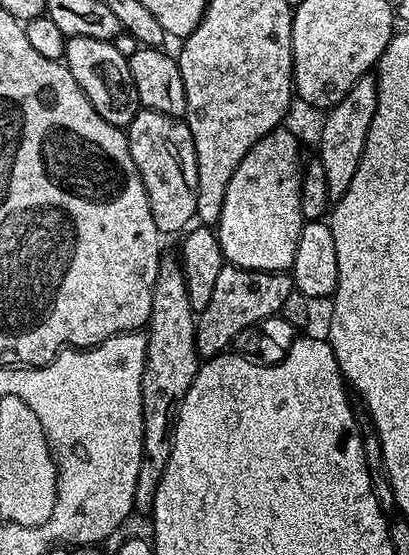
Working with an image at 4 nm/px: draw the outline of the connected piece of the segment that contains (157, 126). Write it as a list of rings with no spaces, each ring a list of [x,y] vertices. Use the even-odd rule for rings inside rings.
[[[144,108],[129,122],[126,135],[130,158],[134,158],[142,186],[146,186],[154,226],[158,226],[162,234],[183,233],[196,220],[198,206],[198,162],[194,154],[194,138],[187,123],[175,116]]]

